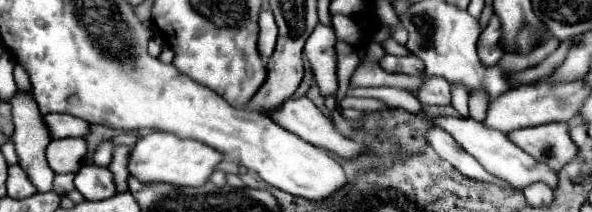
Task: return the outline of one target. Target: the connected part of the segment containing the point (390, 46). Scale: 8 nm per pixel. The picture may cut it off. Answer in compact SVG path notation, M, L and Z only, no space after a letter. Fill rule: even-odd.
M395 39L381 41L381 47L385 49L385 53L391 53L391 55L409 55L409 51L403 45L399 45Z

